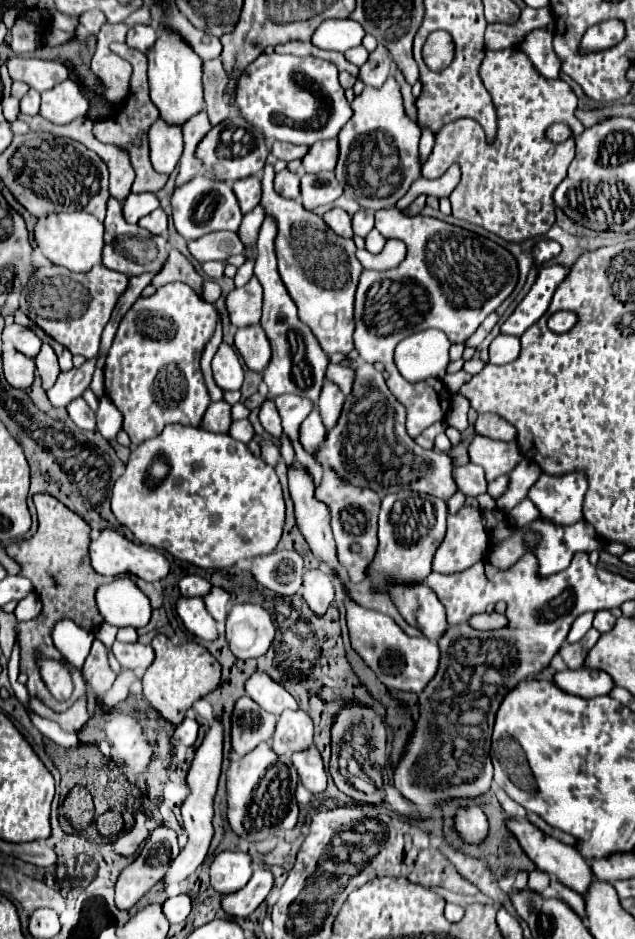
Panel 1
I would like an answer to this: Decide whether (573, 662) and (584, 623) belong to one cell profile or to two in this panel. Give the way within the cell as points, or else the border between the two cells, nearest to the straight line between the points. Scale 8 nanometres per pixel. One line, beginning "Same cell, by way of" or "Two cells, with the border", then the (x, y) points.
Two cells, with the border (565, 643), (575, 644), (576, 642), (579, 642), (588, 633), (588, 630), (590, 630), (590, 628), (593, 627)

